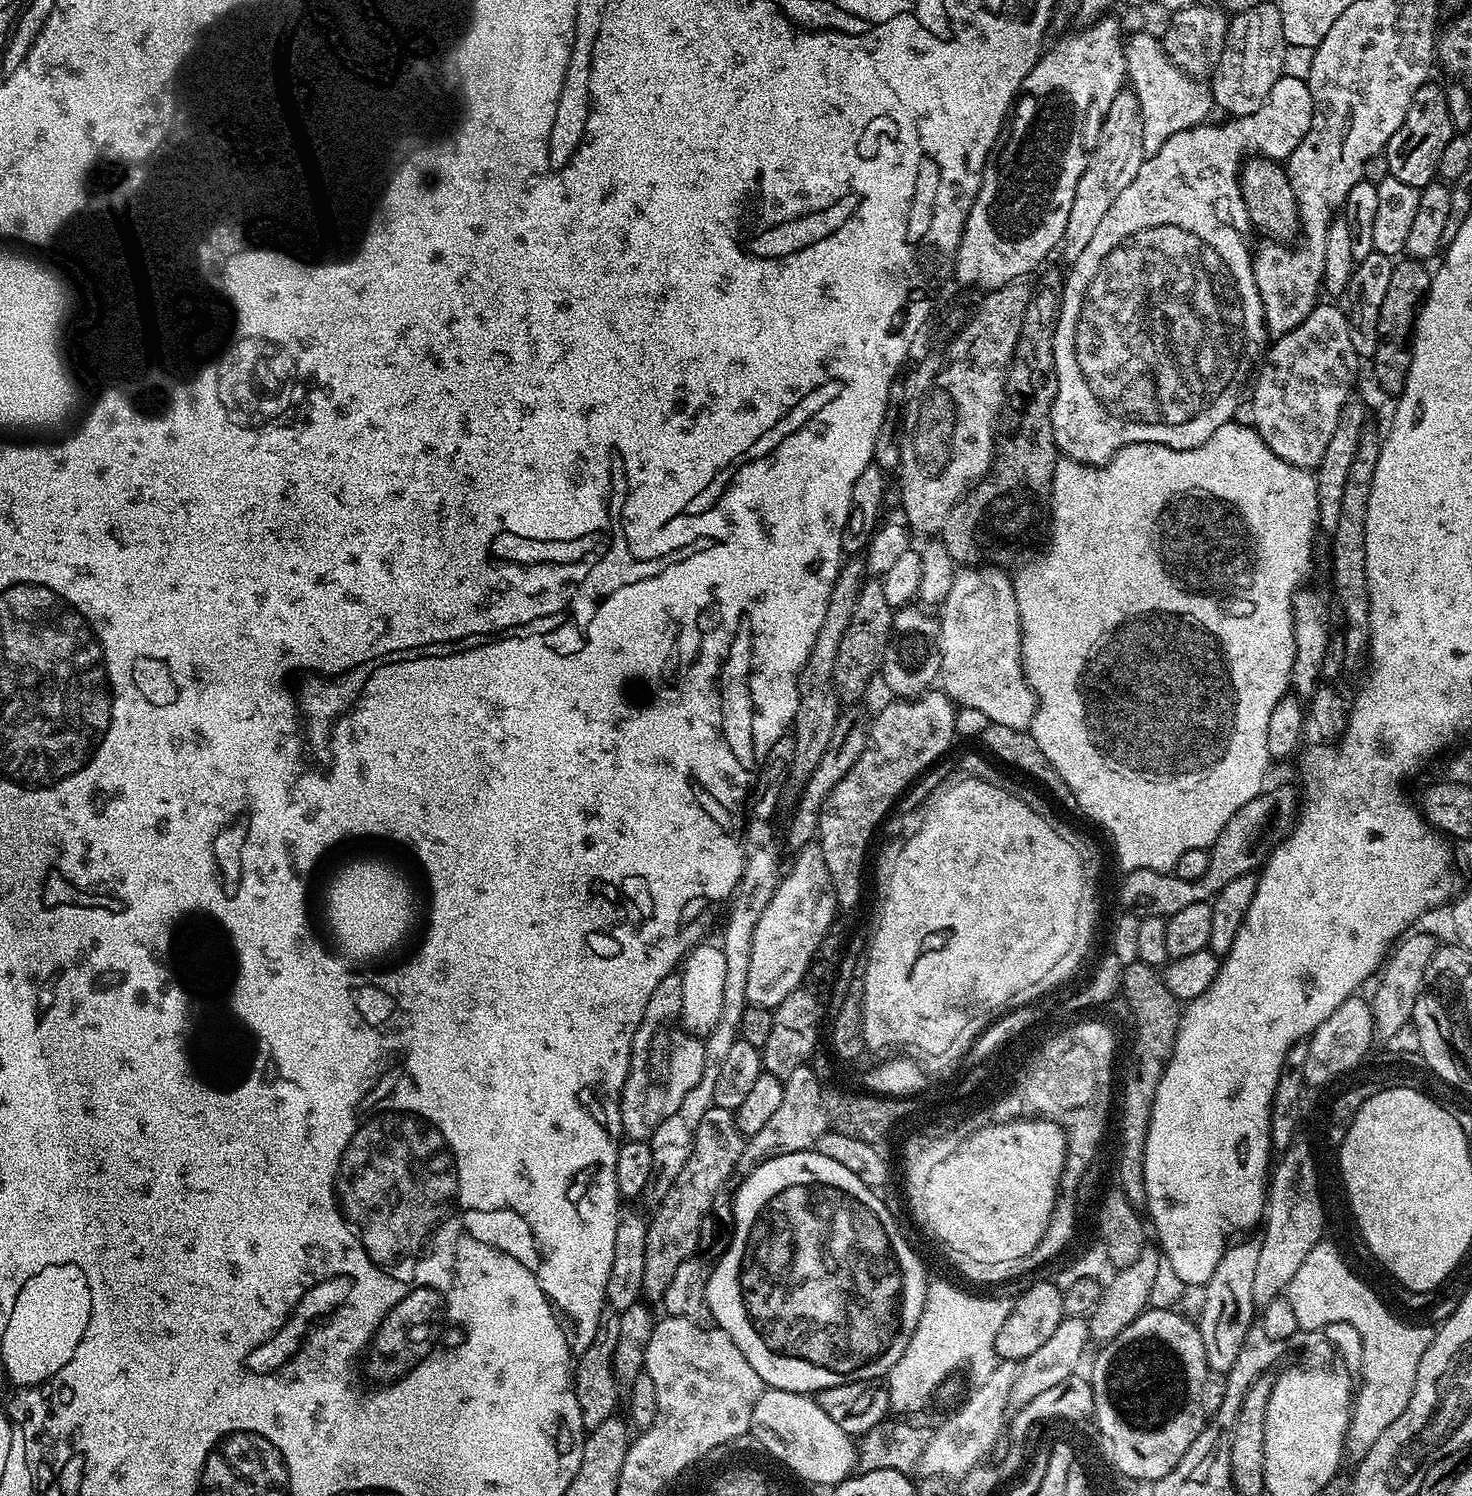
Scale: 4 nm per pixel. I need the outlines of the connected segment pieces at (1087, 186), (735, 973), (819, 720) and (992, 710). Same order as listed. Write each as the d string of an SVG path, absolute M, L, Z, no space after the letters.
M1121 90L1114 98L1114 102L1110 102L1110 110L1102 122L1102 130L1098 134L1098 142L1092 151L1088 168L1082 170L1082 178L1078 178L1078 190L1074 190L1074 203L1070 205L1070 218L1066 218L1066 230L1062 234L1058 249L1059 255L1065 256L1065 261L1077 260L1081 256L1082 250L1086 250L1086 246L1094 239L1094 234L1097 232L1106 210L1110 210L1110 206L1114 206L1118 194L1122 194L1122 190L1126 190L1126 186L1130 186L1130 182L1134 182L1134 177L1138 174L1138 170L1142 170L1145 159L1142 146L1140 103L1132 91Z
M756 848L753 852L751 849L744 861L740 885L737 886L730 901L729 907L731 908L728 912L728 921L724 924L724 941L720 940L718 944L726 956L726 986L723 991L722 1014L719 1015L718 1024L714 1026L712 1032L704 1040L702 1078L698 1082L698 1086L694 1086L694 1090L690 1090L690 1094L686 1094L686 1098L682 1098L682 1106L678 1106L678 1110L674 1110L674 1114L670 1114L670 1118L666 1118L666 1122L662 1122L662 1126L658 1126L658 1130L654 1130L654 1134L650 1137L656 1170L652 1174L652 1183L646 1189L646 1196L647 1199L650 1198L653 1202L659 1202L663 1198L670 1186L673 1185L675 1178L681 1173L682 1166L686 1165L686 1160L690 1158L691 1150L695 1146L695 1132L698 1130L699 1120L706 1114L708 1108L713 1107L714 1086L720 1077L722 1064L726 1062L726 1056L733 1049L734 1042L741 1039L739 1023L742 1022L742 1014L749 1003L747 998L747 971L750 969L750 954L754 942L755 927L758 926L758 920L762 917L762 912L769 905L775 894L776 887L782 879L782 869L780 870L779 864L780 856L772 848Z
M848 558L840 565L840 573L834 582L834 590L830 590L830 606L826 606L826 618L822 618L822 630L818 630L814 646L810 650L810 658L806 658L806 666L798 674L798 710L794 721L794 762L788 771L788 780L803 786L814 772L825 754L830 738L834 735L835 724L842 713L842 701L834 682L834 658L838 654L838 646L842 642L842 634L850 626L850 618L854 618L854 606L858 606L858 594L866 583L866 564L860 558Z
M964 566L938 608L939 683L953 705L982 710L998 726L1027 729L1038 707L1020 660L1020 615L1016 586L1000 566Z

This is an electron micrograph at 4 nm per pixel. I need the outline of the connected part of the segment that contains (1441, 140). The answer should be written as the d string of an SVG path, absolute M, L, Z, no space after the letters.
M1435 82L1424 84L1418 90L1418 94L1414 94L1402 126L1398 126L1394 138L1390 138L1387 148L1382 153L1388 160L1388 175L1398 178L1398 182L1406 182L1406 186L1419 189L1433 183L1437 179L1438 158L1442 158L1442 150L1446 150L1453 135L1445 89L1439 88Z

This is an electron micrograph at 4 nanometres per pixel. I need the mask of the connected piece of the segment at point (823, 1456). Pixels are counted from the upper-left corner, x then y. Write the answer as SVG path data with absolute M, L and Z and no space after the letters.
M768 1388L758 1398L755 1412L755 1430L760 1440L789 1460L792 1467L814 1480L836 1480L840 1476L853 1475L857 1467L857 1445L847 1436L842 1426L837 1426L827 1416L811 1395L803 1392L787 1392Z

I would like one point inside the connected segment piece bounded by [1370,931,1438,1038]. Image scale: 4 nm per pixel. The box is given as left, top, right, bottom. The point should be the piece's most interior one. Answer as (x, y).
(1400, 976)

